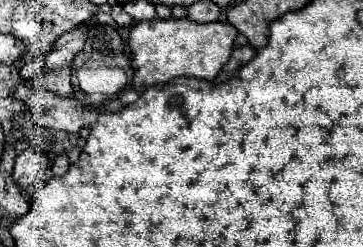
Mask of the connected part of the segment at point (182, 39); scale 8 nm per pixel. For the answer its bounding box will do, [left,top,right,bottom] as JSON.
[130,18,238,92]

